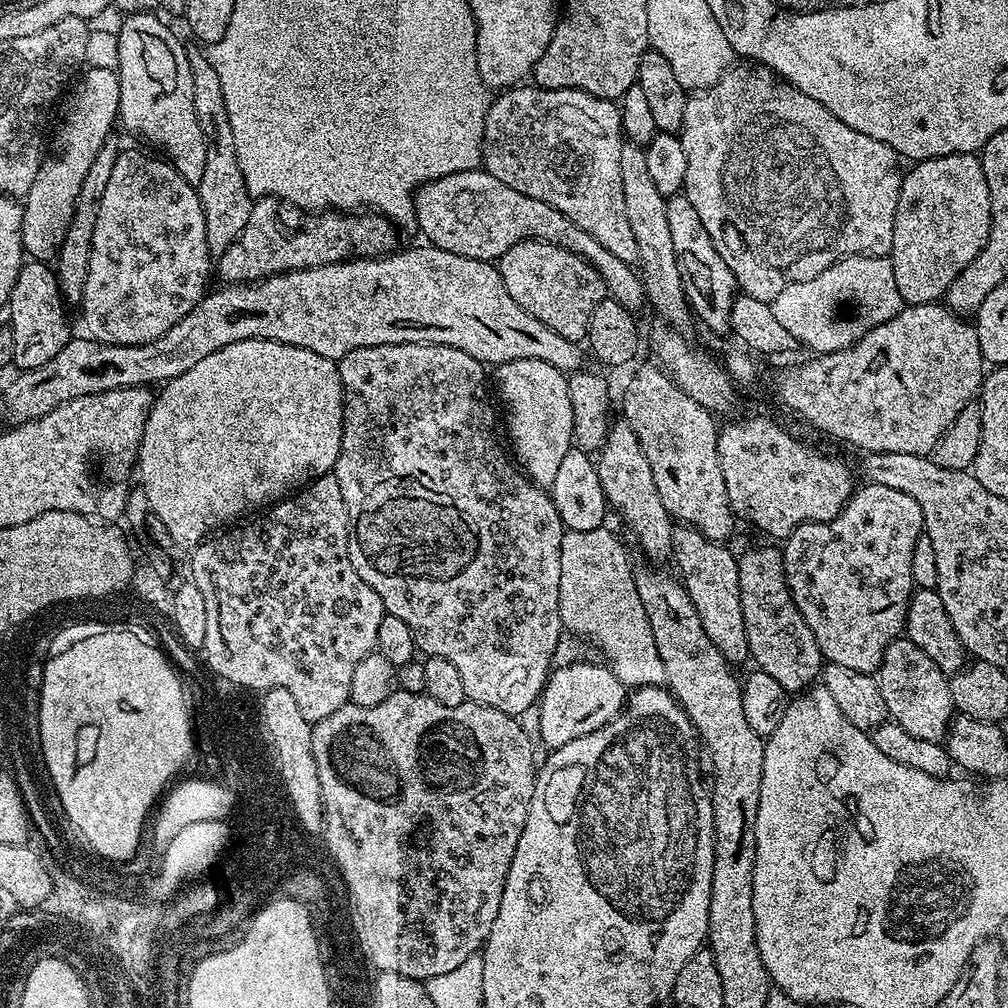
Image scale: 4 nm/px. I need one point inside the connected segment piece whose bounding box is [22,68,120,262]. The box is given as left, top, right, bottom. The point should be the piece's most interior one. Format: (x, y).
(90, 113)

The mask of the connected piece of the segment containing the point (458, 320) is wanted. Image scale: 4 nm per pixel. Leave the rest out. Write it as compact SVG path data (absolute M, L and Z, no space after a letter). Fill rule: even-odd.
M431 246L423 247L408 248L405 252L396 250L389 255L377 256L375 258L349 258L347 260L340 260L337 264L323 264L317 268L302 268L298 272L280 272L277 276L268 276L264 280L220 286L224 288L218 289L217 292L209 291L205 294L194 306L194 310L190 310L190 314L186 314L186 318L178 318L178 322L174 326L170 326L170 330L166 330L166 334L162 334L162 338L154 338L154 342L135 344L134 346L122 346L121 344L98 342L91 338L83 338L84 340L73 338L69 340L66 346L62 346L62 350L58 350L58 354L54 354L54 358L50 358L50 362L46 362L46 366L38 366L37 368L21 371L19 374L16 374L20 376L14 377L5 386L4 412L8 415L9 421L7 423L15 426L24 424L27 420L37 420L46 414L50 414L50 410L54 410L58 406L62 406L79 396L109 392L115 388L163 386L168 381L178 378L178 374L186 374L186 370L190 370L197 362L202 362L202 358L207 358L208 355L222 350L222 346L230 346L234 342L242 342L243 340L273 340L274 342L282 342L290 346L298 346L302 350L314 350L314 354L322 354L322 358L337 362L346 354L350 354L350 350L365 348L366 346L382 346L383 344L445 344L446 346L454 346L458 350L470 354L470 358L479 360L485 366L491 366L491 364L493 366L499 366L506 362L530 358L538 362L550 362L550 366L554 366L559 372L565 374L579 372L585 367L585 349L575 340L562 338L562 334L558 334L558 330L550 330L550 326L545 326L543 322L538 322L538 318L534 318L534 314L526 314L526 310L522 310L522 306L518 306L518 302L514 302L514 298L510 298L510 290L506 290L506 282L502 278L499 267L495 263L486 260L475 260L474 258L462 258L458 254L450 254L450 250L442 250L441 248Z

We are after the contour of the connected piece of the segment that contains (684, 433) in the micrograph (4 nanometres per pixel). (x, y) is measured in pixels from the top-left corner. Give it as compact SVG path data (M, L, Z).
M652 364L638 369L629 378L624 388L622 419L638 434L642 454L646 454L650 470L654 470L662 506L666 506L673 521L688 524L711 540L727 541L738 520L730 506L726 478L722 478L718 462L717 421L690 394L683 392L663 368Z

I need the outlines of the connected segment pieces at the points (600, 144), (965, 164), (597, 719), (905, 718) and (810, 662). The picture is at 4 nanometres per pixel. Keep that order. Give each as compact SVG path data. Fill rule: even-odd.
M513 86L501 91L488 108L486 122L484 123L483 171L490 173L494 178L498 178L498 182L506 182L506 186L510 186L510 190L518 190L522 194L530 194L530 198L538 198L542 202L554 206L554 210L562 210L562 214L566 218L570 218L570 222L574 222L574 226L582 226L582 230L586 230L586 234L598 238L598 242L602 242L602 246L606 246L606 250L610 250L610 254L614 254L617 258L622 258L622 262L635 265L638 260L638 241L634 239L634 230L630 230L630 218L626 218L626 198L622 198L621 159L626 141L624 139L624 131L620 128L619 107L613 101L591 96L577 88L524 87Z
M959 152L953 156L939 156L938 158L930 158L929 160L921 160L913 163L912 168L903 173L900 182L900 193L898 194L898 210L894 214L894 242L892 243L892 251L890 259L894 266L894 282L898 282L898 294L901 301L905 305L910 304L931 304L939 301L945 295L950 286L950 282L954 282L954 278L958 278L958 274L966 266L970 266L970 262L974 262L976 255L981 252L988 244L988 235L990 234L990 186L986 186L986 174L982 174L982 162L979 155L970 152Z
M573 662L549 675L538 701L536 732L545 749L561 748L574 738L582 738L609 724L626 706L629 689L612 672L611 667L600 664Z
M898 638L886 646L878 679L889 717L902 726L902 730L914 734L914 738L926 738L926 742L943 741L947 737L948 727L954 719L949 677L938 670L938 666L934 666L934 662L930 662L912 640Z
M779 547L776 548L752 548L749 552L740 552L738 556L738 582L740 583L740 601L742 602L742 618L746 626L746 638L748 639L748 655L751 663L759 671L770 674L770 678L778 681L778 686L790 694L799 694L809 686L817 683L822 672L822 657L820 647L810 630L806 626L806 618L798 610L798 606L792 600L792 595L786 582L784 573L784 554Z

